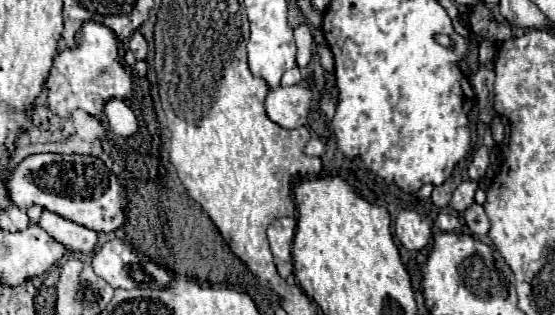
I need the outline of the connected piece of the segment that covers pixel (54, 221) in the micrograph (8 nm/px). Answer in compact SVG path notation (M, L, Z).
M42 210L42 216L38 224L60 244L64 244L68 250L78 252L92 252L96 248L98 234L90 228L84 228L72 220L64 220L62 216L56 216L54 212Z

